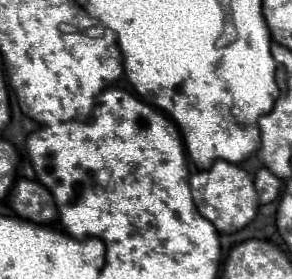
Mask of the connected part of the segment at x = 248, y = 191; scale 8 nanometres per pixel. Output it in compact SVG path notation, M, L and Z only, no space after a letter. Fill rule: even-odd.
M215 161L211 169L199 171L189 179L193 201L199 209L199 213L209 219L219 233L235 233L243 229L247 223L251 223L257 215L259 197L253 185L253 179L243 171L241 167L229 163L229 161Z

